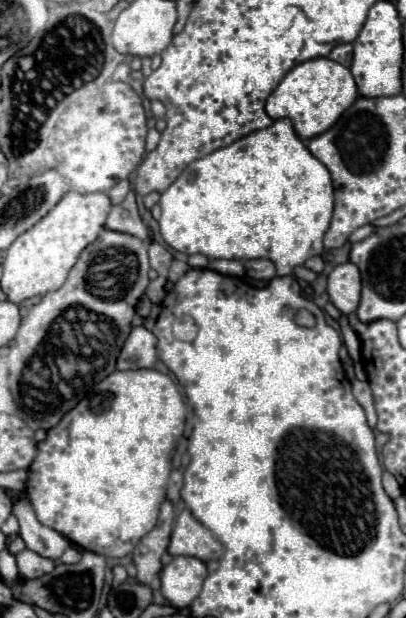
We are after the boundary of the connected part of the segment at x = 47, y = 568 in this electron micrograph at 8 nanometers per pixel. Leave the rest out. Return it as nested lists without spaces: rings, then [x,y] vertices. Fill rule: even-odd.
[[[25,548],[23,552],[17,554],[17,566],[19,566],[19,576],[23,576],[23,578],[37,578],[37,576],[53,572],[55,560],[43,558],[37,552]]]

